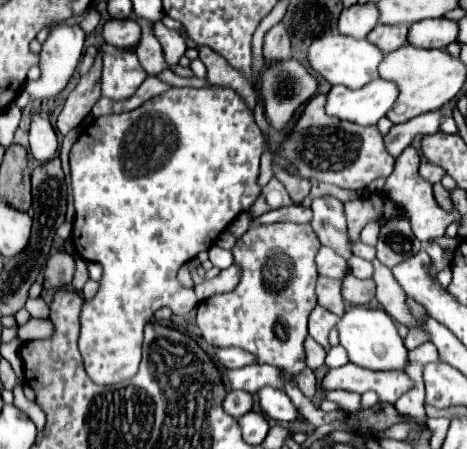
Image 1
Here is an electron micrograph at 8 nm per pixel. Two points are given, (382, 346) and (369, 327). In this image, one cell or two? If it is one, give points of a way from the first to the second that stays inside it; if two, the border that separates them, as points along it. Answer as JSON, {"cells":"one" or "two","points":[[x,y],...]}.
{"cells":"one","points":[[375,339]]}

